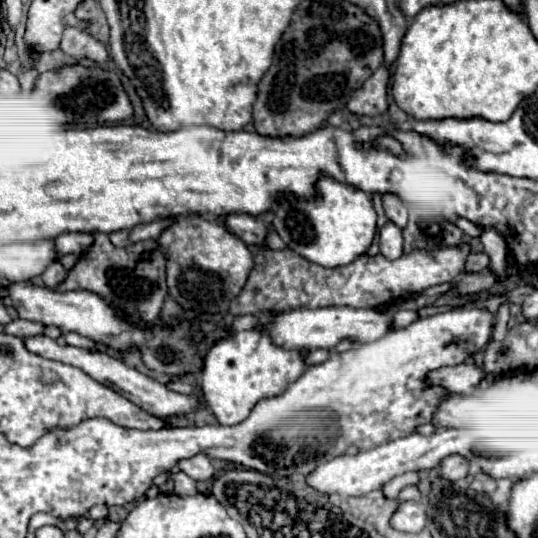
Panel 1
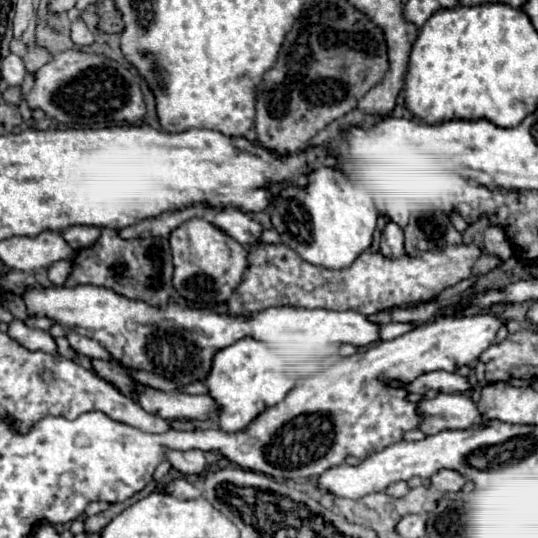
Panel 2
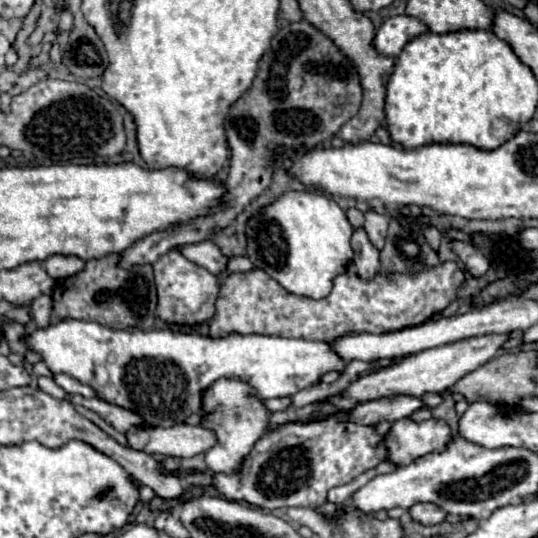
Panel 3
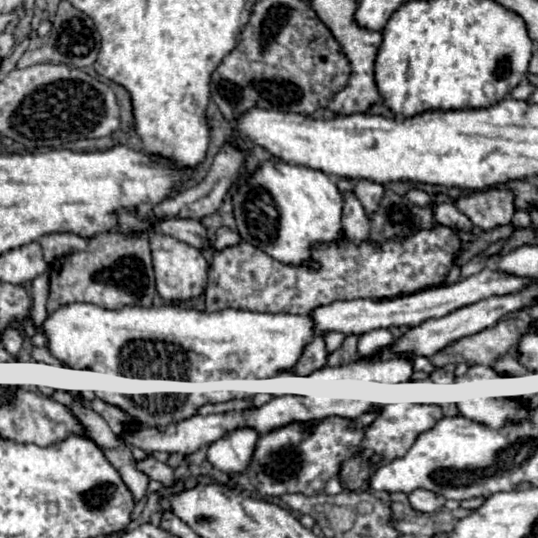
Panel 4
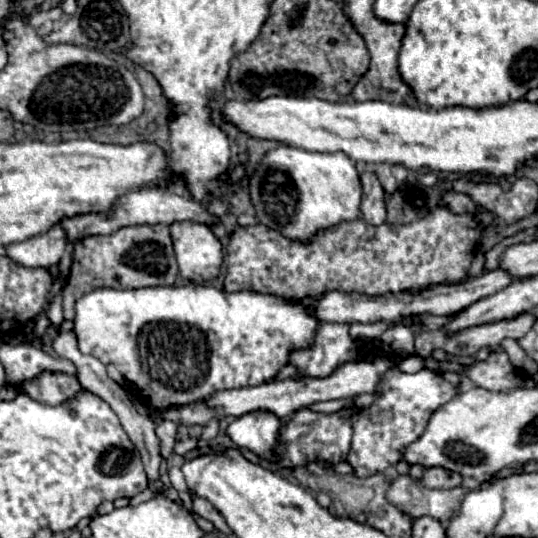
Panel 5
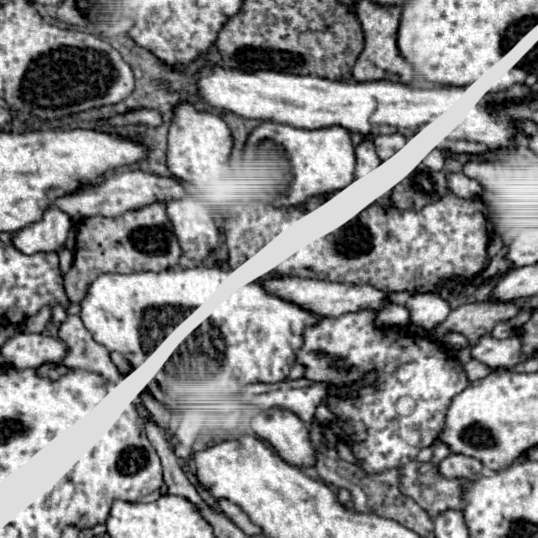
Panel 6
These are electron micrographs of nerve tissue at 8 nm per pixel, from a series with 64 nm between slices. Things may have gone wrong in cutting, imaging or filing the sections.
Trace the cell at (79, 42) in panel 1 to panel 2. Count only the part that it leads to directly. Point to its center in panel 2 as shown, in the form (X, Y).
(81, 35)

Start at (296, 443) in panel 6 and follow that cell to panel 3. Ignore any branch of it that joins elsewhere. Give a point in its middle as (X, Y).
(238, 417)

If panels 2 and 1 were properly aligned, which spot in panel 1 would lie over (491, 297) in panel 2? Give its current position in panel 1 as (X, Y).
(489, 288)

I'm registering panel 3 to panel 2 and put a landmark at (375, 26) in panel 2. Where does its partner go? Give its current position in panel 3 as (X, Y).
(352, 56)

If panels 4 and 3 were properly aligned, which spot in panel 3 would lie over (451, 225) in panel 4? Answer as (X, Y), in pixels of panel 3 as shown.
(457, 255)

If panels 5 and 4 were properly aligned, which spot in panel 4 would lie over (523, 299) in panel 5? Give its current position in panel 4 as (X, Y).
(503, 306)

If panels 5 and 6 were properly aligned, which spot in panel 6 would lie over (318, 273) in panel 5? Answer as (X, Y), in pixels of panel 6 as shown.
(334, 267)

